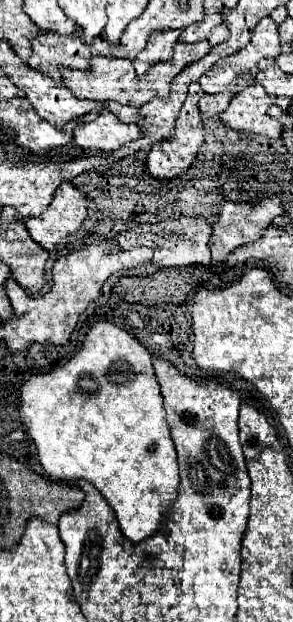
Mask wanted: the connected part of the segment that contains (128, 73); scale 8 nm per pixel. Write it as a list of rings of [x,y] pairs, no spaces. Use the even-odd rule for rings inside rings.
[[[224,24],[216,26],[212,30],[212,34],[202,40],[202,42],[196,42],[196,44],[184,44],[184,42],[178,42],[174,46],[174,56],[168,60],[168,62],[160,62],[160,64],[154,64],[148,74],[144,78],[138,78],[134,74],[134,66],[128,58],[102,58],[102,56],[96,56],[92,60],[92,66],[88,72],[80,72],[80,70],[66,70],[64,72],[64,84],[72,90],[74,96],[78,98],[86,98],[86,100],[96,100],[96,102],[110,102],[110,100],[116,100],[120,104],[126,104],[126,106],[132,106],[132,108],[142,108],[148,100],[152,98],[166,98],[168,92],[170,92],[170,82],[172,78],[184,70],[184,66],[188,66],[190,62],[196,62],[200,60],[202,56],[206,56],[210,52],[212,46],[228,40],[228,28]]]

